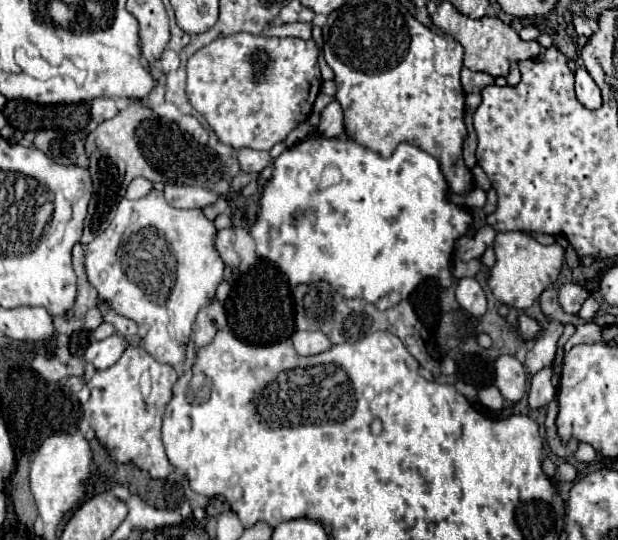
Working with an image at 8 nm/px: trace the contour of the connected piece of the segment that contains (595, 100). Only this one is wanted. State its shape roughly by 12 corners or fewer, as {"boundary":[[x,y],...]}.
{"boundary":[[583,65],[575,71],[575,93],[587,109],[601,107],[601,91]]}

